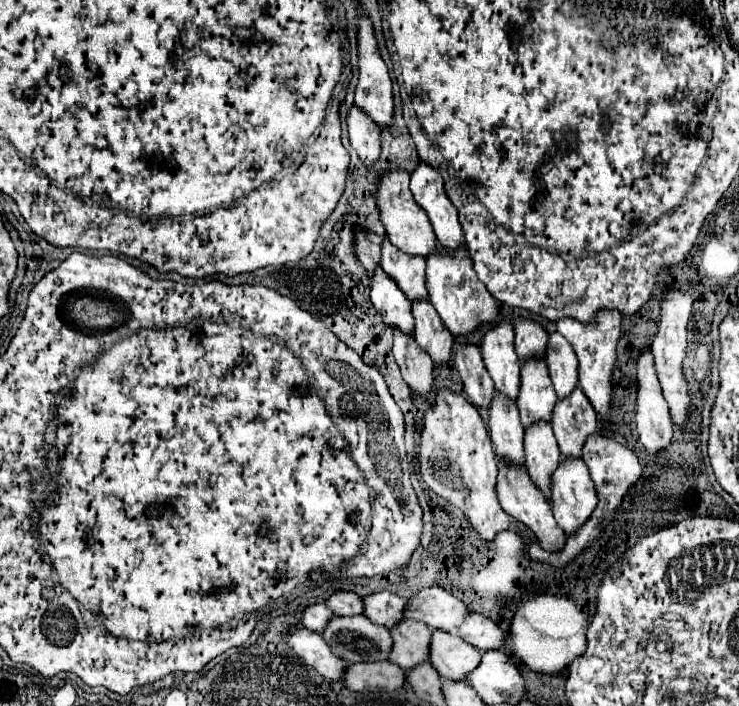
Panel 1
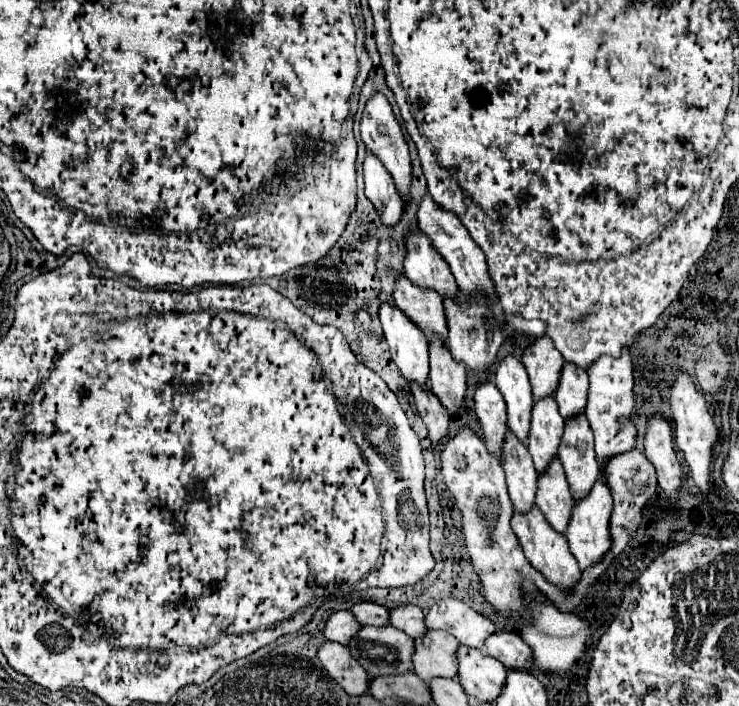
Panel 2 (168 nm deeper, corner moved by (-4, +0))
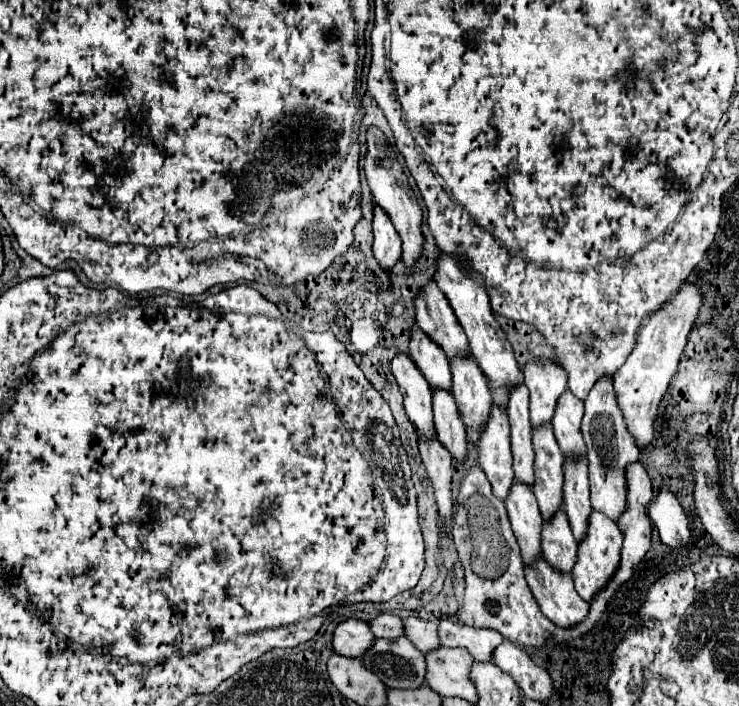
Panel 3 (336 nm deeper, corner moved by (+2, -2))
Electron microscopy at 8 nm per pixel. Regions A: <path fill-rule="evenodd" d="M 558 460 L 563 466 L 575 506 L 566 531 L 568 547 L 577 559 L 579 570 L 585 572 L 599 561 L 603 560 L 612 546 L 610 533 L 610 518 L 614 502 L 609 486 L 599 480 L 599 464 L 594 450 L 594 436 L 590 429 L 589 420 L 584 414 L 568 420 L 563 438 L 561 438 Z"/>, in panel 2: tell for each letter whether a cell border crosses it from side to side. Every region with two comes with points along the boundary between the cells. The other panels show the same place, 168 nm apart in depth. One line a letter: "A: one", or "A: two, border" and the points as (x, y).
A: two, border (598, 480), (586, 496), (575, 501)

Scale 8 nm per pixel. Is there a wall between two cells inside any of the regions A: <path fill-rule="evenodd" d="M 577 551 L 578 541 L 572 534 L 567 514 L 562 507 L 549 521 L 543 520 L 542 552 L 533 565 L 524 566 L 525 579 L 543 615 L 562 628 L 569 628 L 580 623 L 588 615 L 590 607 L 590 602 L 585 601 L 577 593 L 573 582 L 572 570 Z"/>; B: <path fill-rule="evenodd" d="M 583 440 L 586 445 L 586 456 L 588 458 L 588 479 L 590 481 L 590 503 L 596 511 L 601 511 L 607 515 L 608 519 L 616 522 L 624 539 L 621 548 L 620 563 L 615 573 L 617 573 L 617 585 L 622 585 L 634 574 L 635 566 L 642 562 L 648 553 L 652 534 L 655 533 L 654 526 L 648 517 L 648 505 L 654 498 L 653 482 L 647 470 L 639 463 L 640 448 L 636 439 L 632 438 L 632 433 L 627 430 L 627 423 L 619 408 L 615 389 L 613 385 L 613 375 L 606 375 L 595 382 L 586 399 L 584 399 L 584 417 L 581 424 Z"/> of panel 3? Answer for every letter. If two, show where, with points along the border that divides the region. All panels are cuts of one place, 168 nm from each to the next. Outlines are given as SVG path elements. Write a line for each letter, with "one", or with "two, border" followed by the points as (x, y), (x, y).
A: two, border (541, 553), (553, 566), (561, 571), (571, 573)
B: two, border (638, 460), (634, 460), (624, 471), (625, 505), (624, 510), (617, 518), (617, 522)

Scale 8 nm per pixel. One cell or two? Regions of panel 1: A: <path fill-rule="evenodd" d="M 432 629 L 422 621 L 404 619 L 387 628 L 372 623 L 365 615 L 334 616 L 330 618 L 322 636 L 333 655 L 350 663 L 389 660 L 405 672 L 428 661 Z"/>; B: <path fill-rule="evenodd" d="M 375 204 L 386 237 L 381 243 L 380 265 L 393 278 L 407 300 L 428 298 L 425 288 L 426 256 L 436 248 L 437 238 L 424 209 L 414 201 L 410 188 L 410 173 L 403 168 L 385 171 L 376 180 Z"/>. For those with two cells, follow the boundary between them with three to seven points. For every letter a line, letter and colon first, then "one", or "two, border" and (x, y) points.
A: two, border (390, 628), (389, 634), (392, 643), (387, 656), (388, 659)
B: two, border (386, 235), (403, 251), (425, 256)

